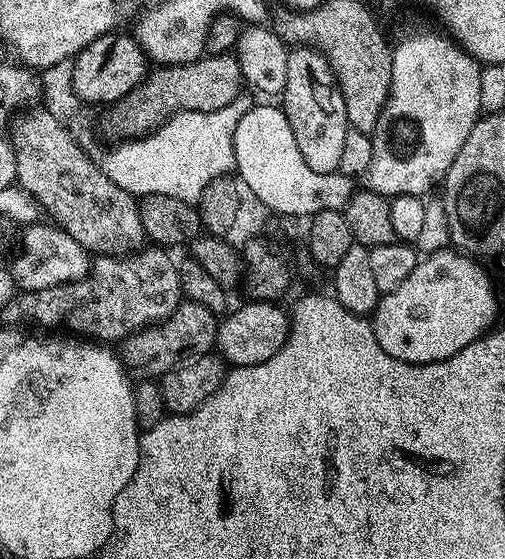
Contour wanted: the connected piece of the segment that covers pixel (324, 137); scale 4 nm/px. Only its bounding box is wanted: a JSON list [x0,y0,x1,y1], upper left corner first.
[280,46,348,175]

